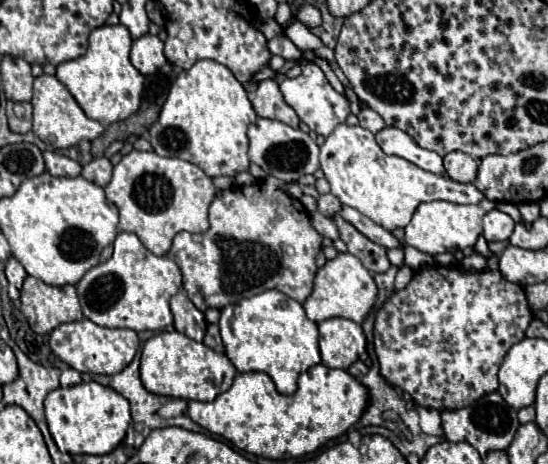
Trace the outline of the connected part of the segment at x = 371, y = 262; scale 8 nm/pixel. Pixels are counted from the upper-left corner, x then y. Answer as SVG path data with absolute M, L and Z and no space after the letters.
M340 215L334 217L334 223L340 229L340 239L346 243L348 253L352 253L354 257L358 257L362 261L362 265L372 271L372 273L384 273L390 267L390 261L386 257L386 249L376 245L374 241L370 241L368 237L364 237L354 225L346 223Z

